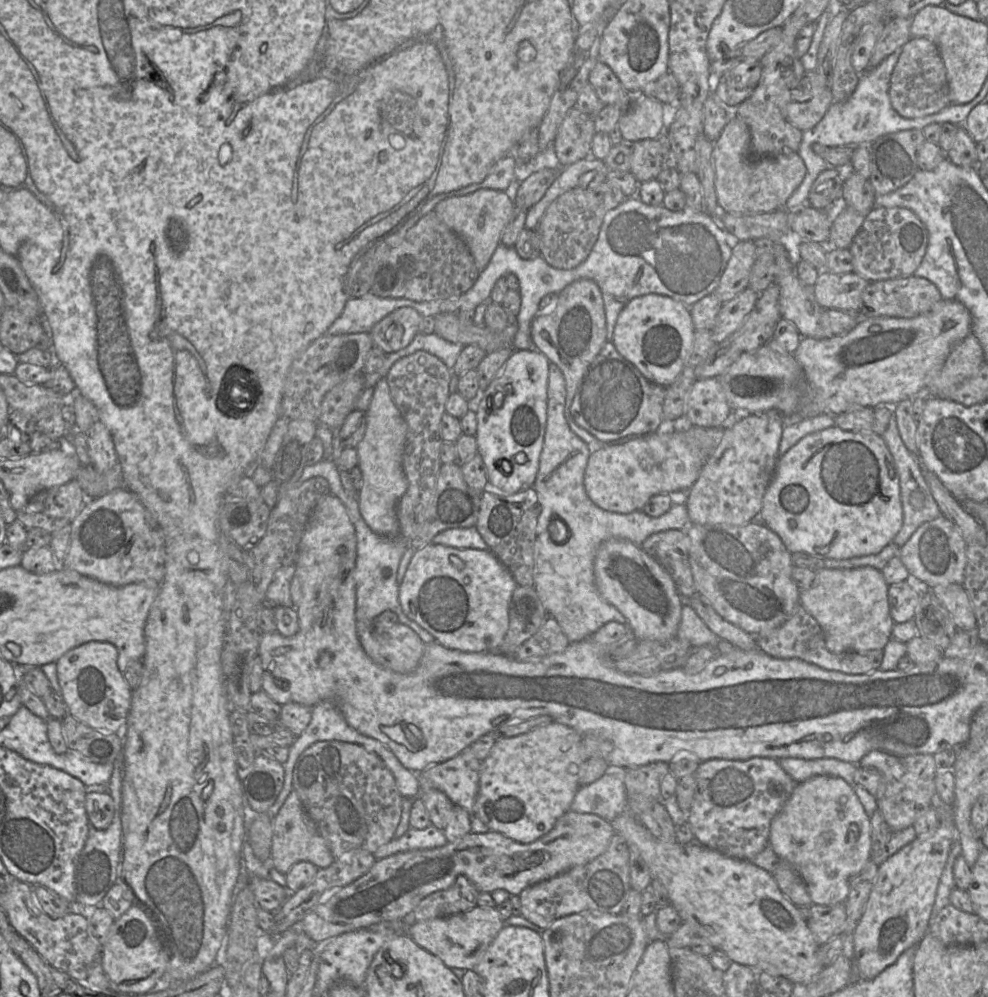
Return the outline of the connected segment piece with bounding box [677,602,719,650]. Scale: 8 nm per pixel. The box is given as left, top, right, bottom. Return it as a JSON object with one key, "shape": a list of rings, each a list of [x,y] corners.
{"shape":[[[684,602],[682,607],[681,621],[678,628],[677,637],[682,641],[688,641],[691,646],[709,646],[716,650],[719,638],[706,626],[694,609]]]}

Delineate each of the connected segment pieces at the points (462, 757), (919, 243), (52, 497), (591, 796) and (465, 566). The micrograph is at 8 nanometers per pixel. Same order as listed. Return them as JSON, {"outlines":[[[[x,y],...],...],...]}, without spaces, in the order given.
{"outlines":[[[[470,746],[455,757],[434,764],[418,774],[420,792],[431,788],[444,792],[454,805],[461,806],[474,815],[474,805],[479,791],[482,761],[472,753]]],[[[875,206],[865,216],[849,247],[853,258],[852,272],[868,282],[909,277],[919,267],[927,245],[927,229],[911,210]]],[[[73,479],[68,483],[36,493],[22,509],[16,511],[17,521],[27,530],[40,528],[48,533],[53,533],[71,525],[72,521],[83,508],[86,500],[87,498],[79,483],[77,480]]],[[[609,766],[606,773],[594,782],[580,786],[570,810],[592,813],[611,822],[626,809],[628,800],[624,783],[626,768]]],[[[429,543],[417,549],[399,585],[404,614],[446,648],[462,652],[498,650],[508,629],[508,608],[518,586],[490,550]]]]}

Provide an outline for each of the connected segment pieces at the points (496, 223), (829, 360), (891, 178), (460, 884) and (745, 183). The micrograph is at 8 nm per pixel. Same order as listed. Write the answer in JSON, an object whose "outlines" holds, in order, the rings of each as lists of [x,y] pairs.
{"outlines":[[[[479,189],[465,196],[447,198],[438,203],[434,211],[440,220],[466,243],[481,272],[500,244],[501,235],[513,208],[514,202],[504,191]]],[[[941,299],[928,312],[914,318],[862,317],[847,334],[825,339],[802,337],[793,354],[805,372],[808,393],[801,409],[784,417],[784,427],[819,414],[837,416],[856,408],[892,406],[913,398],[919,391],[927,390],[928,383],[940,371],[953,346],[972,333],[972,325],[971,314],[963,304]]],[[[910,129],[884,135],[869,144],[870,183],[875,195],[885,195],[896,191],[908,183],[918,171],[916,154],[926,141],[922,130]]],[[[459,875],[452,886],[425,897],[414,909],[416,921],[464,913],[478,906],[481,891],[464,875]]],[[[731,115],[719,138],[713,143],[714,184],[722,213],[753,215],[782,209],[806,175],[806,166],[798,153],[752,158],[750,142],[747,124]]]]}

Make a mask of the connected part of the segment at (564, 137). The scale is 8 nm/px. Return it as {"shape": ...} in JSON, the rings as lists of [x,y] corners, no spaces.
{"shape":[[[572,107],[560,124],[553,141],[561,168],[586,158],[591,151],[595,135],[592,116]]]}

